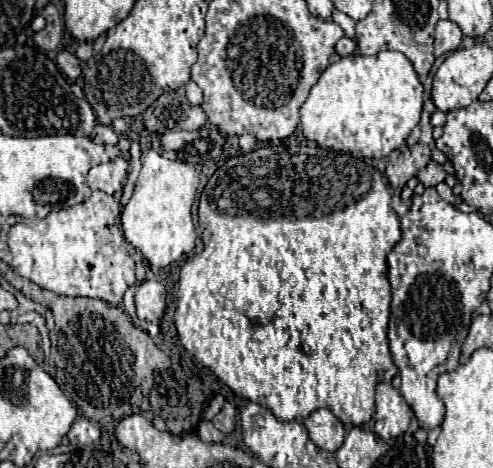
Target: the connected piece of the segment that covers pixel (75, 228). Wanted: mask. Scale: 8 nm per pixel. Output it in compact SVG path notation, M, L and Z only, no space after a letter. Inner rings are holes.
M95 190L87 202L81 202L79 206L55 210L41 220L13 224L7 234L13 270L49 292L101 298L119 306L125 290L135 284L135 260L115 222L115 210L119 210L119 202L113 196Z

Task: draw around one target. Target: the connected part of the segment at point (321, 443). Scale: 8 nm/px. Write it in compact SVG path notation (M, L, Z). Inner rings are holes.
M319 408L309 414L305 418L305 428L309 432L311 442L315 442L315 446L319 446L321 450L335 452L343 444L345 428L327 408Z

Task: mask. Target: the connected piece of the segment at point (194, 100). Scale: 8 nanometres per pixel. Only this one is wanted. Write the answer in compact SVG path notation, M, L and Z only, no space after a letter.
M189 80L189 82L185 84L185 90L187 90L187 100L189 100L191 104L201 104L201 102L203 102L201 88L199 88L193 80Z

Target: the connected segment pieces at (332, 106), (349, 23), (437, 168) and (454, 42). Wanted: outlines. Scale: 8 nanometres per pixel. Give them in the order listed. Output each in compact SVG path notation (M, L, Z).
M399 52L377 56L351 54L329 64L301 106L303 134L323 148L351 154L355 158L385 158L401 148L419 124L423 86L407 58Z
M333 10L333 20L343 28L343 32L345 32L347 38L355 36L355 20L353 18L349 18L347 14L343 14L339 10Z
M433 160L423 170L419 170L419 174L417 174L417 178L423 186L437 186L439 182L445 180L445 176L447 176L447 172L443 170L443 166L433 162Z
M439 20L435 26L435 56L443 56L447 52L453 52L459 48L463 40L463 34L459 30L457 24L453 24L451 20Z

